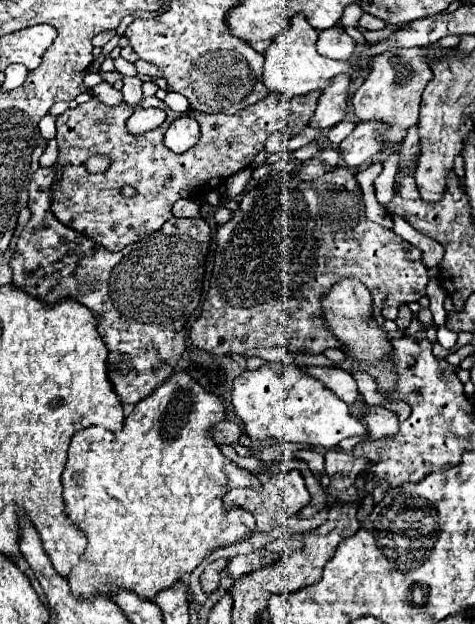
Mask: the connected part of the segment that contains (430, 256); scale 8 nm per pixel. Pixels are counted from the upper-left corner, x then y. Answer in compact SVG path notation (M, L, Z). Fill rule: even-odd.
M394 215L392 219L394 219L394 227L392 227L392 231L394 231L398 237L402 237L404 241L412 243L414 247L422 249L422 253L424 253L424 261L426 261L428 267L438 267L438 265L442 263L444 247L442 247L438 241L434 241L432 237L428 237L428 235L416 231L416 229L410 227L402 217L396 217L396 215Z

